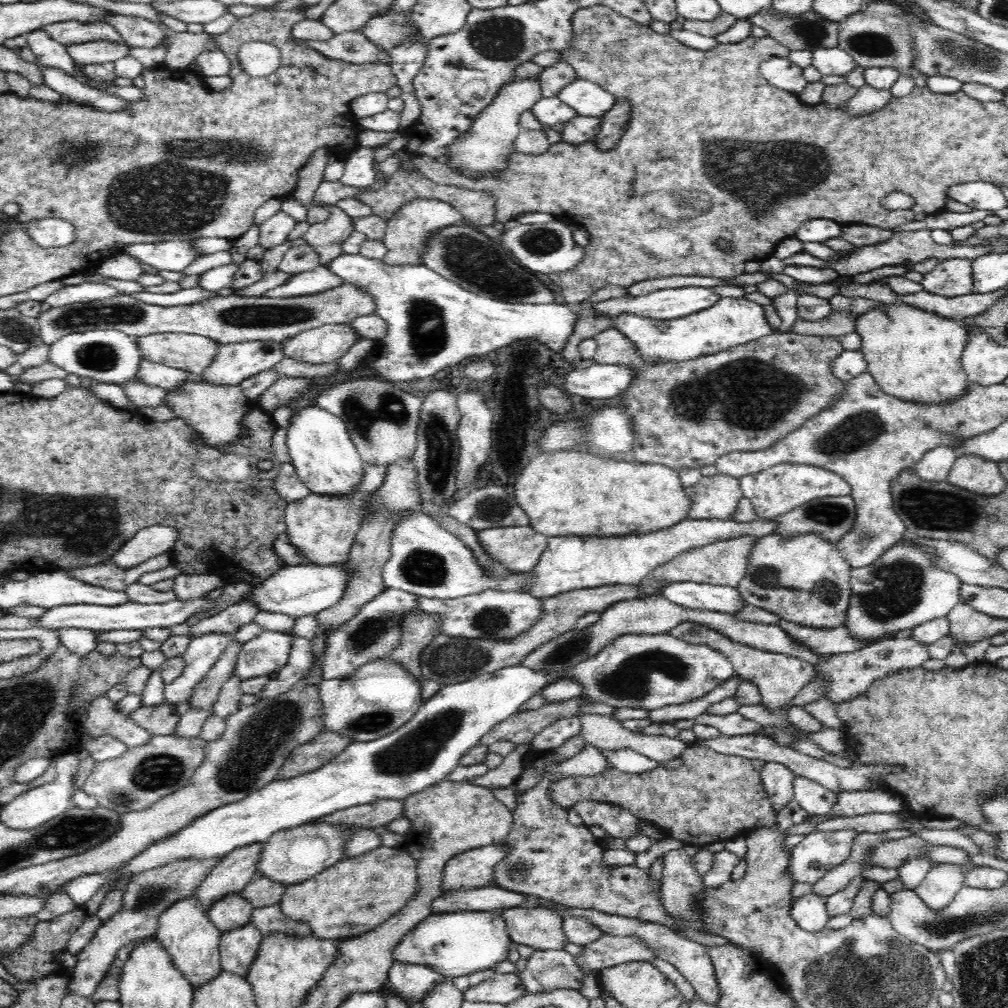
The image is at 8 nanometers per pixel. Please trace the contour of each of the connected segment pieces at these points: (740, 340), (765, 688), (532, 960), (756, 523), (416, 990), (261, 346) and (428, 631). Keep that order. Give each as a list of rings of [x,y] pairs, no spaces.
[[[722,298],[712,308],[681,316],[673,320],[654,320],[632,313],[622,313],[612,322],[613,328],[636,342],[638,354],[648,362],[671,360],[696,360],[732,347],[750,343],[776,331],[768,325],[764,316],[764,306],[748,301],[746,298]]]
[[[682,622],[680,626],[676,626],[676,628],[672,628],[670,632],[666,633],[692,644],[705,644],[724,654],[734,667],[734,672],[737,672],[740,678],[756,684],[761,694],[761,703],[766,710],[776,710],[776,708],[788,704],[815,677],[812,664],[802,658],[788,654],[766,652],[765,650],[758,650],[734,642],[722,633],[697,622]]]
[[[535,950],[518,975],[530,993],[582,988],[586,974],[576,966],[574,955],[562,950]]]
[[[688,517],[672,528],[644,534],[628,534],[609,538],[596,536],[552,536],[538,564],[527,572],[527,593],[536,598],[550,598],[562,592],[608,584],[637,585],[661,564],[672,560],[681,552],[734,539],[743,534],[764,537],[775,534],[777,522],[773,519],[754,519],[750,522],[734,520],[696,520]]]
[[[394,960],[388,970],[387,983],[407,1000],[422,1002],[424,994],[430,992],[432,986],[436,986],[438,982],[444,982],[444,980],[448,980],[448,977],[434,971],[428,965]]]
[[[274,341],[220,345],[199,380],[216,386],[238,386],[242,380],[270,370],[284,357],[283,344]]]
[[[418,611],[407,614],[401,620],[402,636],[398,646],[390,653],[389,659],[404,665],[412,675],[422,679],[420,671],[420,654],[430,640],[440,633],[440,621],[438,617]]]

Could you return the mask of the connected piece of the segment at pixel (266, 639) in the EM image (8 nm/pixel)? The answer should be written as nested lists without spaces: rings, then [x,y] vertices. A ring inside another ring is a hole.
[[[264,631],[242,644],[234,675],[240,679],[266,676],[280,671],[290,658],[293,632]]]

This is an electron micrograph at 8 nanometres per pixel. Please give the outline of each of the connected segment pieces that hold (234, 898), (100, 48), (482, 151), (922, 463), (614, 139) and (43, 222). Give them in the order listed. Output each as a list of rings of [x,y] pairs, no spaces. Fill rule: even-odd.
[[[238,892],[228,894],[216,904],[212,904],[207,913],[212,924],[222,933],[242,928],[251,922],[253,906]]]
[[[96,41],[66,46],[76,64],[104,64],[116,62],[130,54],[130,47],[122,42]]]
[[[520,78],[502,86],[490,106],[486,106],[472,124],[472,130],[458,136],[444,152],[448,158],[446,165],[459,170],[464,177],[478,178],[488,173],[505,169],[509,156],[515,152],[514,140],[519,135],[518,124],[521,114],[531,108],[543,97],[538,78]]]
[[[936,446],[915,464],[915,471],[926,482],[944,482],[949,477],[956,458],[955,449]]]
[[[628,99],[615,101],[615,105],[600,120],[599,135],[595,139],[599,152],[608,152],[620,142],[633,114],[634,105]]]
[[[40,218],[20,225],[42,248],[66,246],[76,237],[76,227],[61,218]]]

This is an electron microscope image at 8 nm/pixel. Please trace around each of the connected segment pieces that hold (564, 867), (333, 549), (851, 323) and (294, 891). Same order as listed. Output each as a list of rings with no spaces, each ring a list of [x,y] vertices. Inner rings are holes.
[[[585,744],[581,752],[562,760],[562,762],[549,762],[545,758],[535,758],[532,765],[538,771],[544,771],[544,776],[536,786],[525,790],[524,794],[518,796],[516,810],[513,812],[513,825],[508,833],[506,840],[500,843],[507,843],[511,849],[504,855],[495,867],[495,878],[497,886],[510,892],[517,892],[525,895],[533,895],[539,898],[551,899],[553,902],[572,908],[591,908],[608,914],[626,916],[650,921],[656,924],[663,924],[668,928],[675,929],[676,926],[682,926],[682,921],[676,917],[670,917],[668,911],[664,909],[662,903],[661,886],[655,886],[651,882],[648,871],[641,870],[635,865],[615,867],[610,869],[603,863],[603,854],[605,851],[603,840],[596,838],[586,824],[574,826],[568,821],[568,809],[560,807],[550,799],[550,787],[556,784],[562,778],[570,776],[594,776],[604,774],[610,770],[612,765],[608,763],[603,752],[598,748]]]
[[[364,462],[364,478],[360,480],[354,496],[338,498],[324,494],[310,492],[306,498],[287,503],[285,508],[285,530],[288,541],[292,547],[296,547],[307,564],[319,564],[324,566],[336,566],[344,564],[350,556],[350,550],[354,545],[358,530],[360,530],[362,518],[361,508],[365,504],[365,496],[376,491],[382,486],[386,478],[386,468]]]
[[[848,312],[832,313],[822,320],[810,322],[798,317],[790,332],[811,336],[845,336],[856,331],[857,316]]]
[[[382,845],[362,856],[344,858],[306,883],[286,887],[279,903],[288,918],[309,924],[316,938],[342,940],[396,916],[416,894],[418,880],[416,859],[407,849]]]

